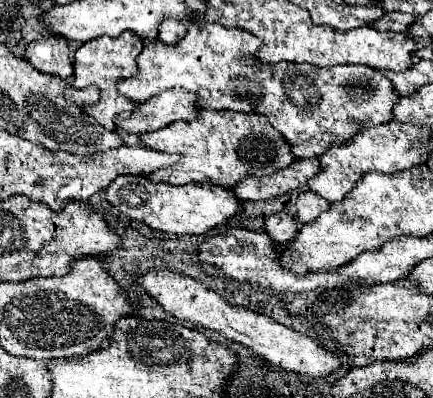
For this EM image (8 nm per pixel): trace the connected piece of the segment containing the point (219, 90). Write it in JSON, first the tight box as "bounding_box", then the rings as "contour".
{"bounding_box":[118,23,398,159],"contour":[[[192,23],[186,37],[174,45],[166,45],[160,39],[144,39],[144,49],[138,55],[138,73],[134,77],[118,81],[118,91],[134,103],[144,103],[150,97],[158,95],[170,87],[184,87],[186,91],[196,95],[198,109],[230,109],[238,113],[256,113],[266,115],[276,131],[282,133],[290,151],[298,159],[310,159],[328,151],[332,143],[346,143],[350,141],[360,129],[376,127],[380,123],[390,121],[392,107],[398,101],[394,95],[390,81],[370,69],[366,65],[334,65],[334,67],[316,67],[308,63],[258,63],[254,59],[256,47],[260,47],[258,39],[248,31],[226,29],[214,23]]]}

